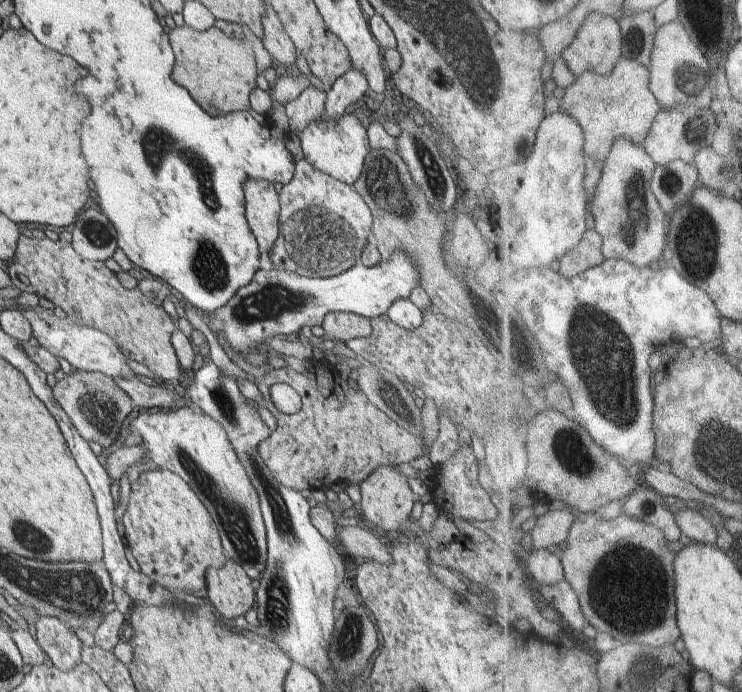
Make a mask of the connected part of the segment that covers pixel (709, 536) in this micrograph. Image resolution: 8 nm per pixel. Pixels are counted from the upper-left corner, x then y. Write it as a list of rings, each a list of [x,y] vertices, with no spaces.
[[[684,507],[678,512],[678,522],[687,540],[718,542],[720,529],[700,510]]]

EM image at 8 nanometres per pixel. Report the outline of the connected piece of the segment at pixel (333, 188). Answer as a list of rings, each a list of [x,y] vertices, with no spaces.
[[[304,158],[295,163],[294,178],[283,185],[279,203],[279,224],[286,252],[308,272],[308,276],[301,274],[302,278],[325,279],[347,271],[348,264],[342,264],[342,252],[352,252],[356,263],[360,262],[359,254],[372,237],[373,218],[370,208],[352,186],[320,172]]]

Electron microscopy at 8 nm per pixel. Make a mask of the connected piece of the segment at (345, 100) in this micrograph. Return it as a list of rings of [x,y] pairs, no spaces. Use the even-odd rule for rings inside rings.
[[[354,68],[350,69],[341,76],[335,88],[326,92],[325,112],[322,117],[340,118],[348,110],[348,106],[352,106],[354,102],[358,102],[361,98],[366,99],[369,92],[369,84],[363,73]]]

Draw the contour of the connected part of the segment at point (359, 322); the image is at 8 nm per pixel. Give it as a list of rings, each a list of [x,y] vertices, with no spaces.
[[[328,313],[323,320],[325,338],[342,341],[370,336],[371,320],[354,313]]]

